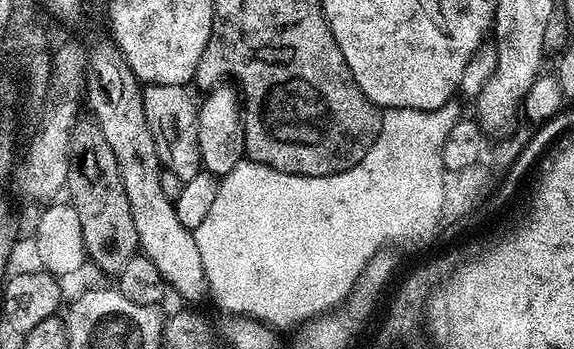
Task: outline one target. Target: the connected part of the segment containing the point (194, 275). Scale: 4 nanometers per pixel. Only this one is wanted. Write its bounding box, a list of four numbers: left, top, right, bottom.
[87,51,210,300]

